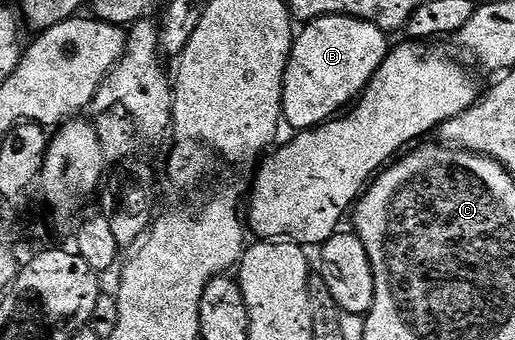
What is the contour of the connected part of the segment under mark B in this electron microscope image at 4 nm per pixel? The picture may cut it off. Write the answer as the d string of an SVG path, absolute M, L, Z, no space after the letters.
M320 16L317 20L309 20L299 29L298 35L292 41L292 53L284 75L282 90L282 120L292 130L307 130L319 128L327 124L341 110L347 109L370 83L372 76L382 66L389 54L389 37L378 26L353 16Z

